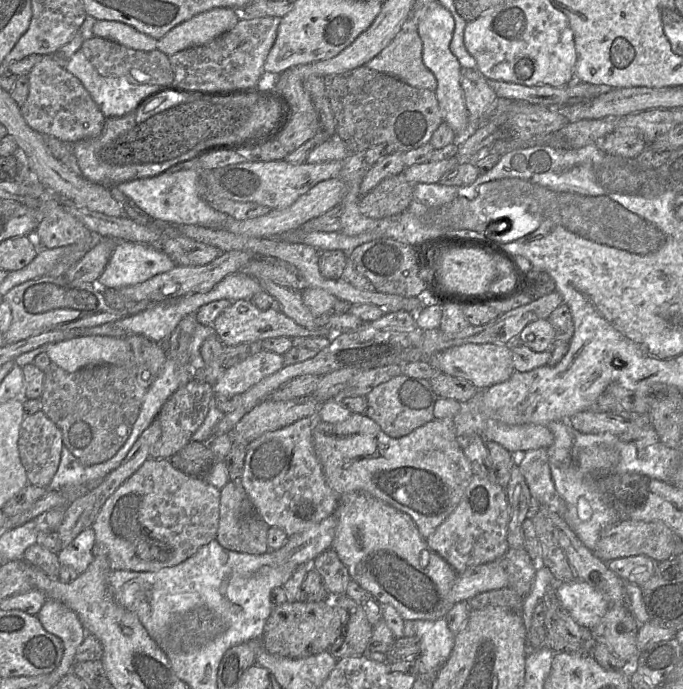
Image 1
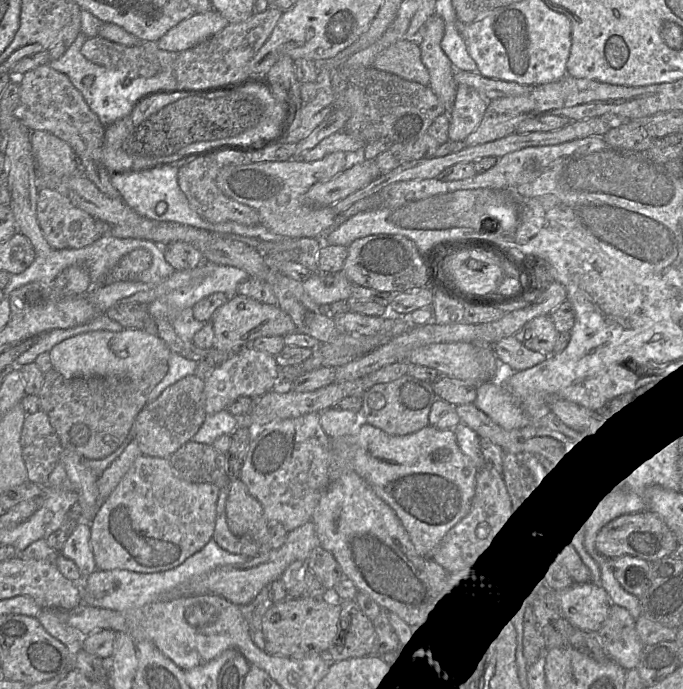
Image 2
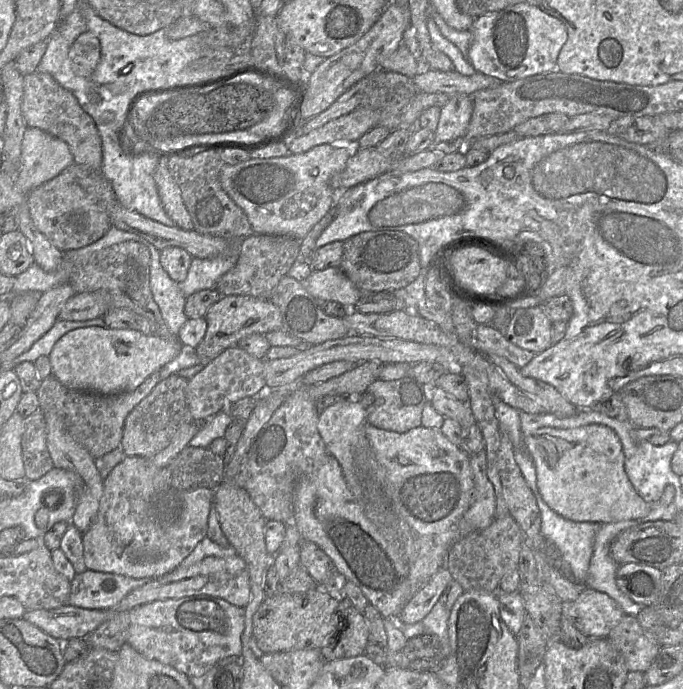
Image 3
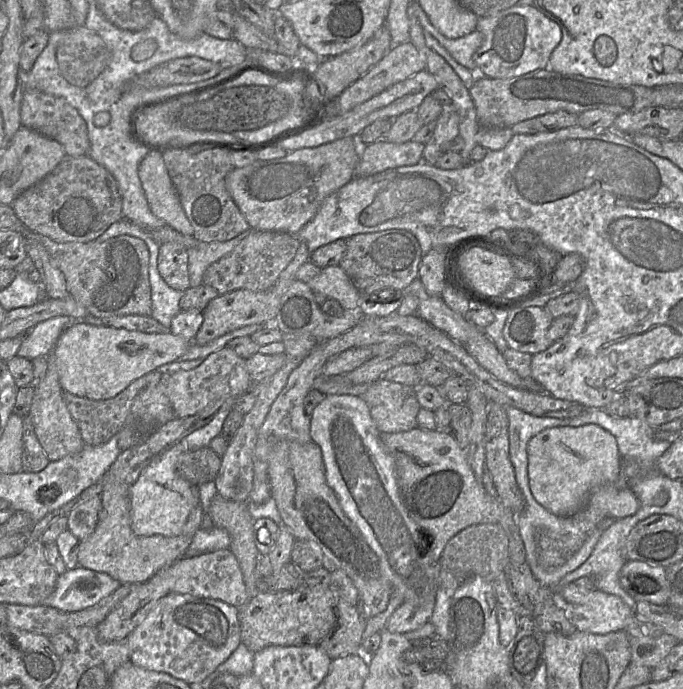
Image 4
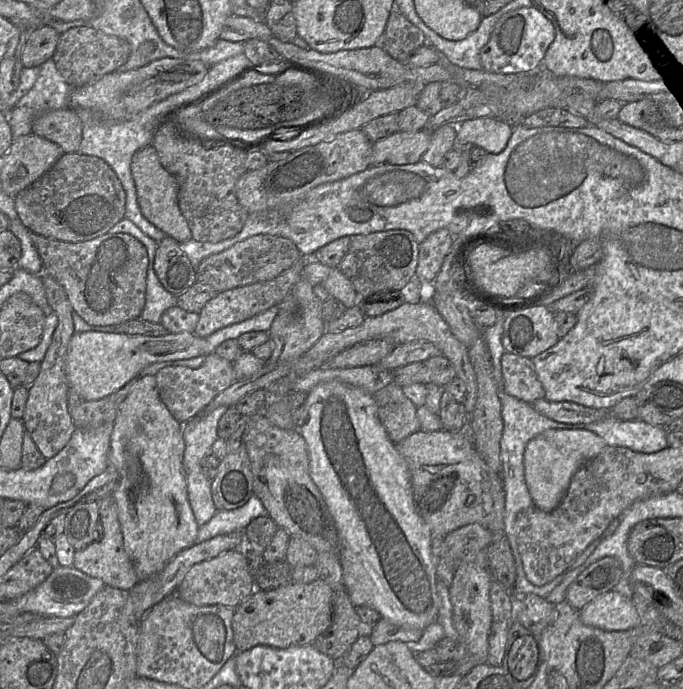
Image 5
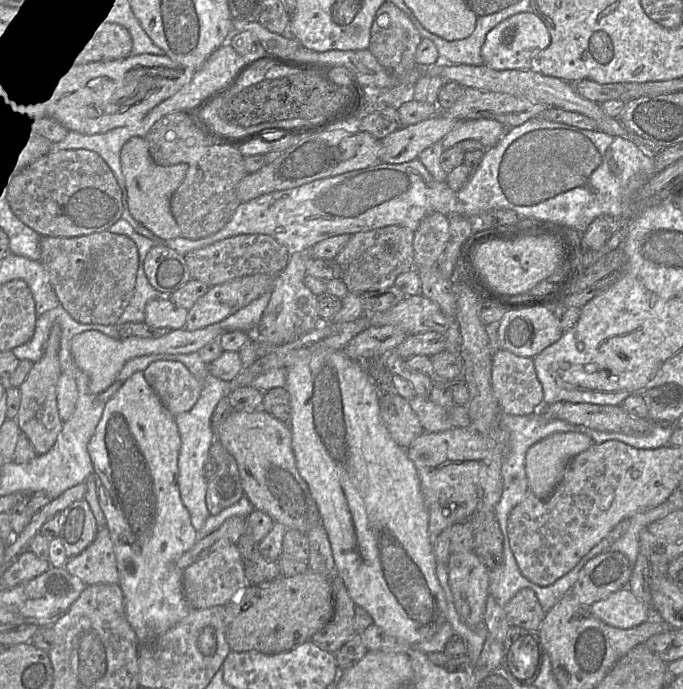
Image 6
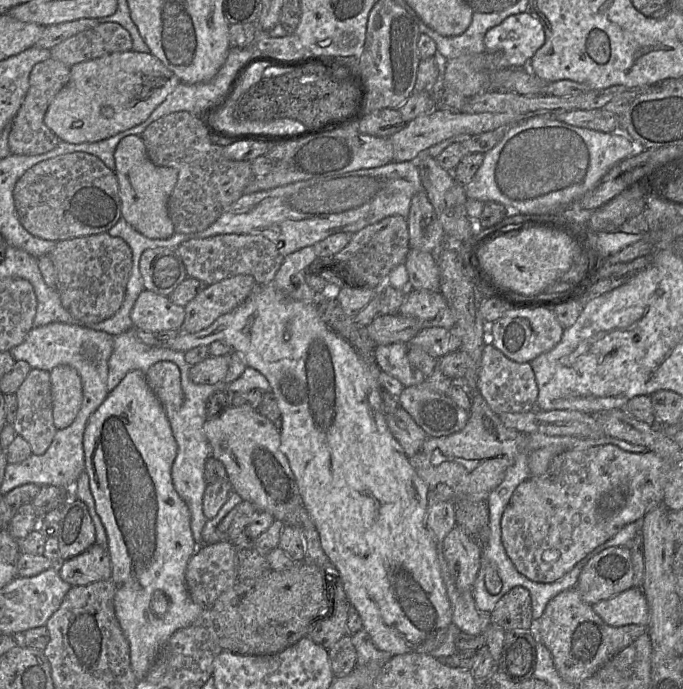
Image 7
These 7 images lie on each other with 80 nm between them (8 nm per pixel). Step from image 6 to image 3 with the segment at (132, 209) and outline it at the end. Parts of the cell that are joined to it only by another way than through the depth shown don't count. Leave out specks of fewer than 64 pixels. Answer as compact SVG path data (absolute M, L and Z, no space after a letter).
M160 157L160 162L154 170L154 180L157 186L161 204L166 214L175 223L174 227L189 231L193 229L192 221L182 200L179 187L167 169L167 157Z

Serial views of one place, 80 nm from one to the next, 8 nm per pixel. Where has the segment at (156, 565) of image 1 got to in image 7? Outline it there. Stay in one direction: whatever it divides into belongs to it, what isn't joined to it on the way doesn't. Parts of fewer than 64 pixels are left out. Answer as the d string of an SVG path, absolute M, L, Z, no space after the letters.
M96 543L85 552L56 565L60 577L72 587L110 580L112 571L107 548Z

